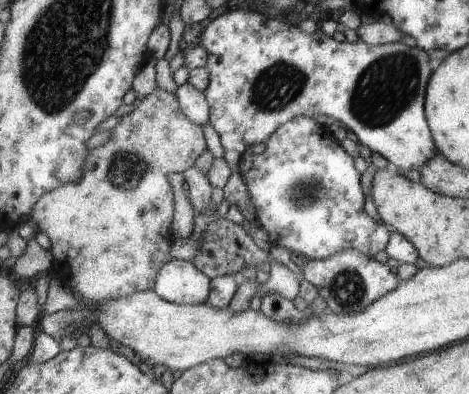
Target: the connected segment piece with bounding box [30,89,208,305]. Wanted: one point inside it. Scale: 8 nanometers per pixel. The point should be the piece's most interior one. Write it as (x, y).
(111, 230)

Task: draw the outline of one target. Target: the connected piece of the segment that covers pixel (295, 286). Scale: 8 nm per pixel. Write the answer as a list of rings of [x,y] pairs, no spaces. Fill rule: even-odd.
[[[270,258],[267,261],[266,264],[270,267],[269,277],[265,283],[261,284],[261,288],[257,290],[258,296],[262,297],[267,292],[281,294],[283,298],[289,298],[289,300],[295,300],[297,296],[300,296],[301,278],[291,268],[287,268],[282,263],[277,264],[275,259],[273,259],[273,262],[271,262]]]

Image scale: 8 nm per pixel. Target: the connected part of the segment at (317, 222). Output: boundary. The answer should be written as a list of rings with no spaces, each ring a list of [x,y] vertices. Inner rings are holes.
[[[297,117],[292,121],[286,122],[283,126],[280,126],[280,129],[269,138],[267,148],[262,153],[253,154],[252,152],[245,152],[240,157],[239,170],[241,170],[241,174],[243,174],[243,178],[245,178],[245,182],[247,182],[251,202],[255,204],[256,220],[268,233],[268,238],[272,245],[284,246],[293,253],[303,254],[305,257],[313,260],[331,258],[334,254],[339,254],[340,252],[351,249],[360,250],[372,257],[375,256],[377,252],[386,250],[393,231],[387,223],[384,222],[381,224],[379,220],[375,220],[373,216],[367,214],[367,210],[365,210],[365,198],[367,198],[367,196],[365,196],[365,192],[363,192],[363,182],[361,182],[363,176],[361,176],[361,172],[355,168],[353,156],[335,140],[329,127],[318,124],[315,118]]]

